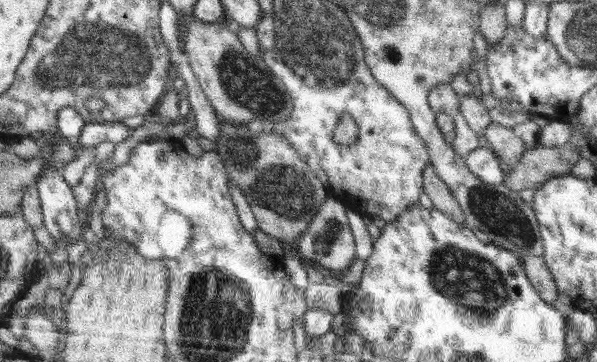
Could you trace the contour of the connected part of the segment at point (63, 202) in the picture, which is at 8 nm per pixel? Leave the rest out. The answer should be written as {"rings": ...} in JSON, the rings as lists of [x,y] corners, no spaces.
{"rings":[[[50,167],[42,171],[35,182],[41,202],[46,230],[54,240],[65,244],[76,242],[85,226],[78,221],[77,198],[65,181],[62,170]]]}

